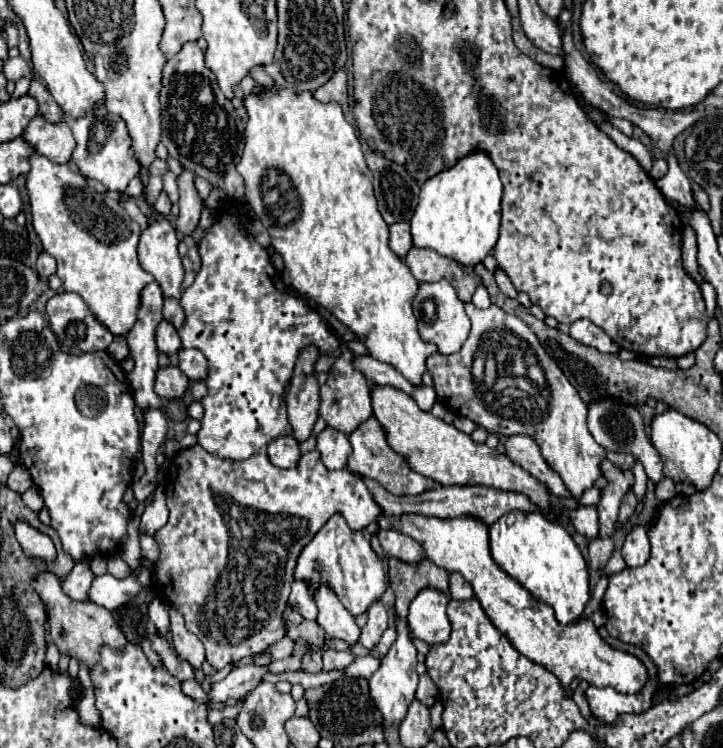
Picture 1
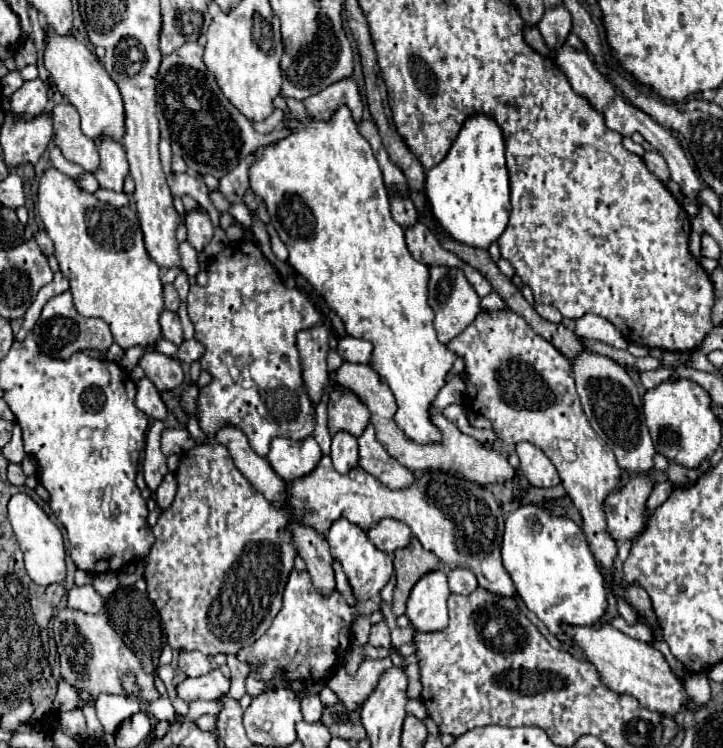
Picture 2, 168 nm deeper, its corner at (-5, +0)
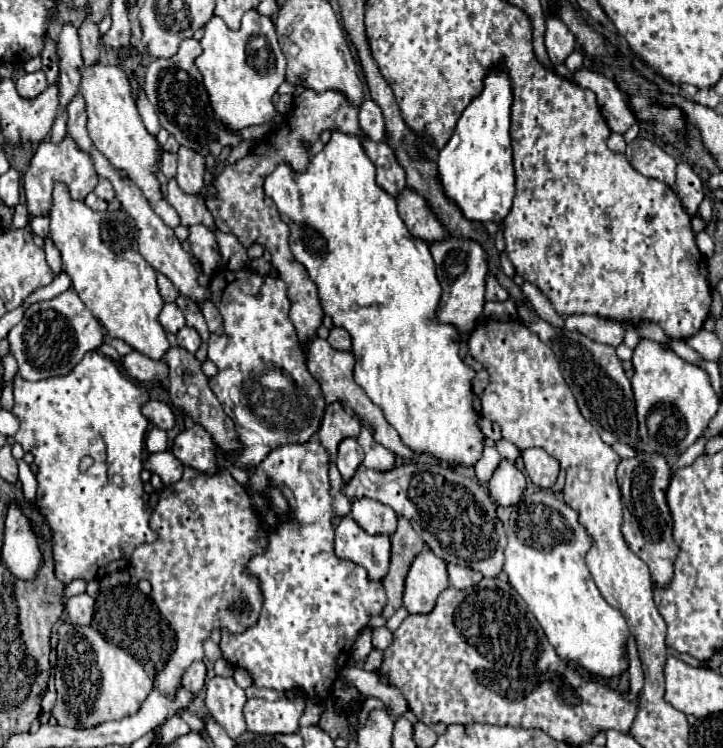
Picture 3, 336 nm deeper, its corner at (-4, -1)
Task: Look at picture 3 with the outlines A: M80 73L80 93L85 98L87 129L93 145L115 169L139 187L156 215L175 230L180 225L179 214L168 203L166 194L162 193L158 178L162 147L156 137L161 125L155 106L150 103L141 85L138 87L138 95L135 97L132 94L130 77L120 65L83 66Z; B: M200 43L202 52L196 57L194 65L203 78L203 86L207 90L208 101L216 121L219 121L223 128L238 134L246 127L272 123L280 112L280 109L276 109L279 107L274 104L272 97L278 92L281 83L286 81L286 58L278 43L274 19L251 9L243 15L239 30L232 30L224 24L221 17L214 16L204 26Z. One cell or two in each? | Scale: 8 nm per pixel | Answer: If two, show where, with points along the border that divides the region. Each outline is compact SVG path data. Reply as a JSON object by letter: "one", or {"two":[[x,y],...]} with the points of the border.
{"A":{"two":[[135,97],[136,107],[144,126],[155,136]]},"B":"one"}

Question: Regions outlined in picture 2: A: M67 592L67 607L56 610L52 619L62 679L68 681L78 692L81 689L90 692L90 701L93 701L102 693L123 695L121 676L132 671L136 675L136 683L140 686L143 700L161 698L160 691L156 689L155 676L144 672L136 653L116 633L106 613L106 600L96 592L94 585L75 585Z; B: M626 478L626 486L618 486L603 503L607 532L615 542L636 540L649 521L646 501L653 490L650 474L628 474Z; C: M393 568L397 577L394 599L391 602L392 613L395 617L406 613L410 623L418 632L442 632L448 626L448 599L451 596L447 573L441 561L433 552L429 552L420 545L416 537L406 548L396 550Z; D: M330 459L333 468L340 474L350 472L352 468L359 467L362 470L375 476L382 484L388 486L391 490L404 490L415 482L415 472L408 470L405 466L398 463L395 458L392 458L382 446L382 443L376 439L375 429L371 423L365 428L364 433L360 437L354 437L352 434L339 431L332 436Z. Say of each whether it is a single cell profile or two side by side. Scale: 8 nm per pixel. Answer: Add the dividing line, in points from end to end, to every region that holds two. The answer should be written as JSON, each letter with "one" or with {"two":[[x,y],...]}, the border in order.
{"A":{"two":[[67,607],[74,607],[92,613],[105,610]]},"B":"one","C":{"two":[[442,568],[426,573],[411,588],[405,604],[405,612]]},"D":{"two":[[357,437],[358,452],[357,466]]}}

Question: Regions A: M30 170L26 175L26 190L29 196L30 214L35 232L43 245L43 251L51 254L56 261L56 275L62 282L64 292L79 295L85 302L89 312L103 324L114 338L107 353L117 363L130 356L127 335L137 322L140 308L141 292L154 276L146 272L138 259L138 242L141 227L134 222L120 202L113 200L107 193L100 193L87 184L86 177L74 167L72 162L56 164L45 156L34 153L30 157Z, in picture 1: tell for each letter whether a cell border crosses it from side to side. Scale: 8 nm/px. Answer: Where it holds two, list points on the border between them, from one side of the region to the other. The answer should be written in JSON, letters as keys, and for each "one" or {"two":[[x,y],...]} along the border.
{"A":"one"}

